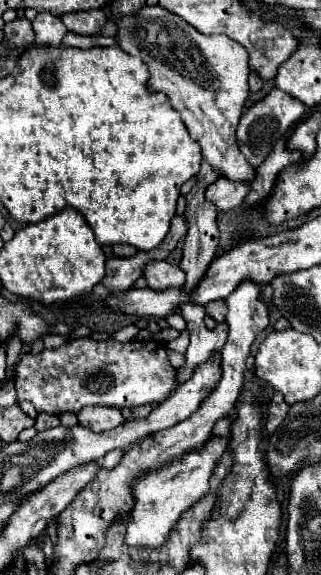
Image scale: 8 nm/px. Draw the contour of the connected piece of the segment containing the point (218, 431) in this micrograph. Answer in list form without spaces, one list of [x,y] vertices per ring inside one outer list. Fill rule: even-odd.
[[[221,418],[221,422],[217,422],[217,426],[213,426],[213,434],[209,438],[215,438],[215,436],[221,436],[225,440],[231,438],[231,432],[229,432],[229,426],[231,426],[231,418]]]

